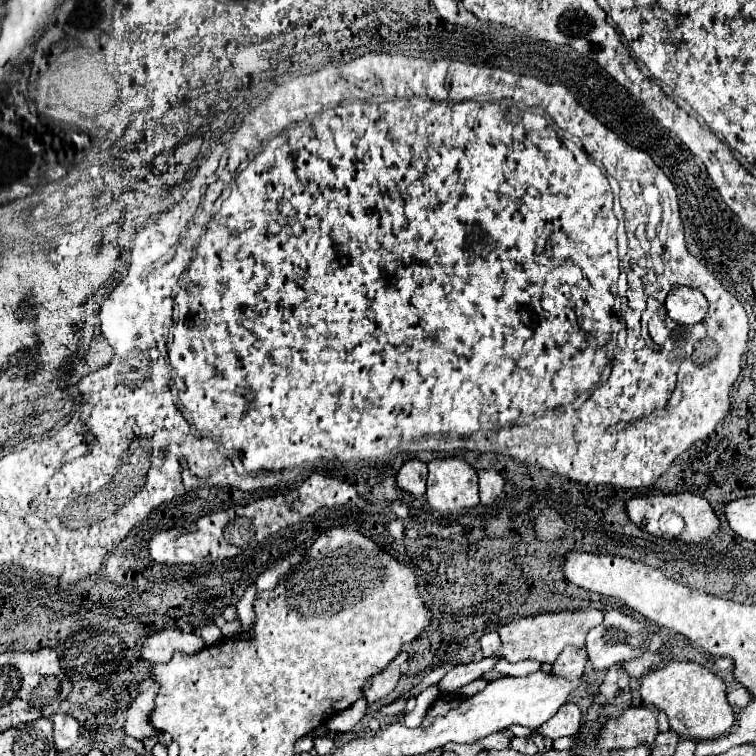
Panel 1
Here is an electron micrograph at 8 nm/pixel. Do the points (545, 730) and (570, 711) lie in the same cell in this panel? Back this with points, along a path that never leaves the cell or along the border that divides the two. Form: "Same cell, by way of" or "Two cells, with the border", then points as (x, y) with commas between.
Same cell, by way of (561, 722)

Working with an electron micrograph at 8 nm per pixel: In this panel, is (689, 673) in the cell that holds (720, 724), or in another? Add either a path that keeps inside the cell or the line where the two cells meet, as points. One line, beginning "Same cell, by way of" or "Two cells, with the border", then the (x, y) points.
Same cell, by way of (707, 700)

